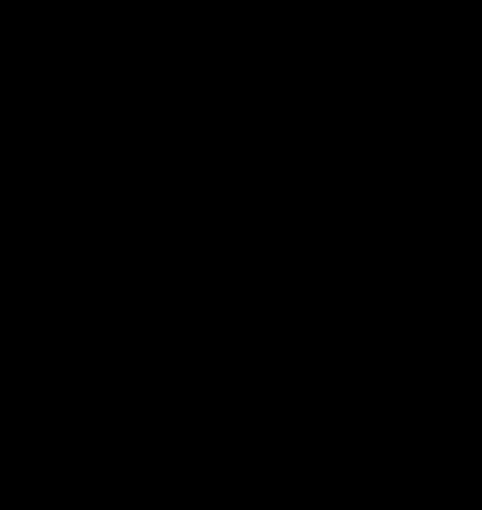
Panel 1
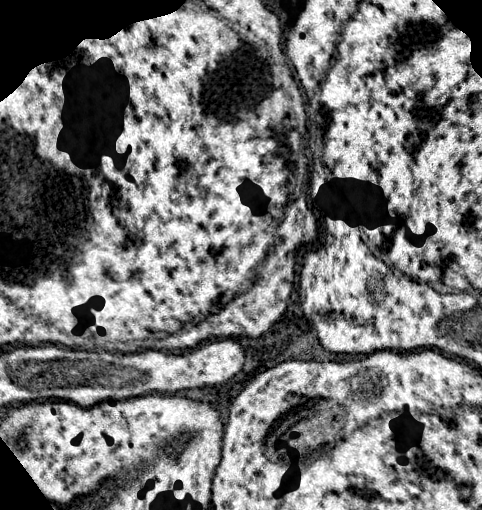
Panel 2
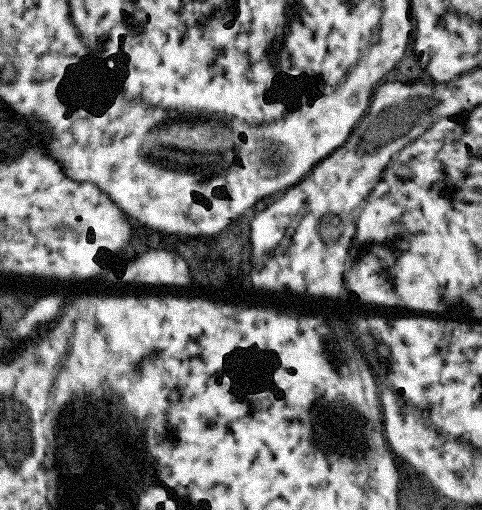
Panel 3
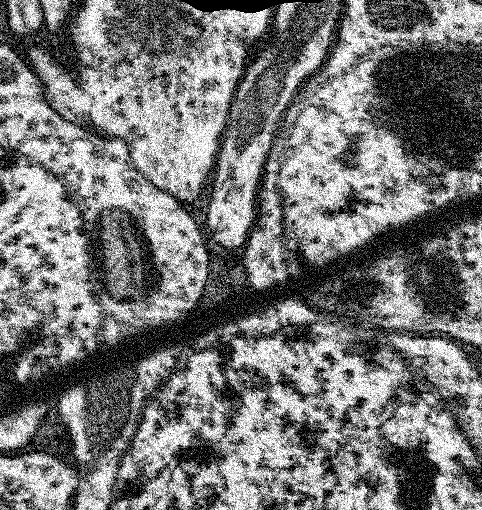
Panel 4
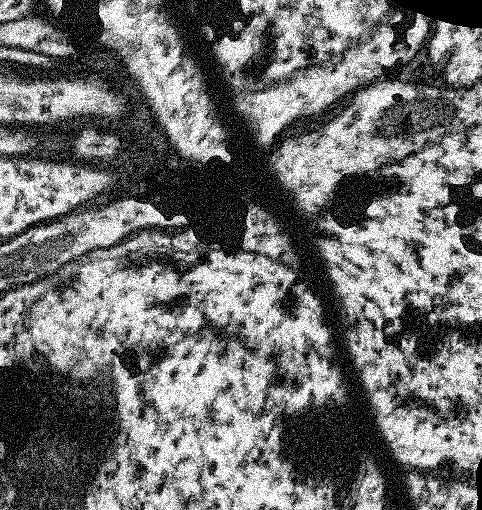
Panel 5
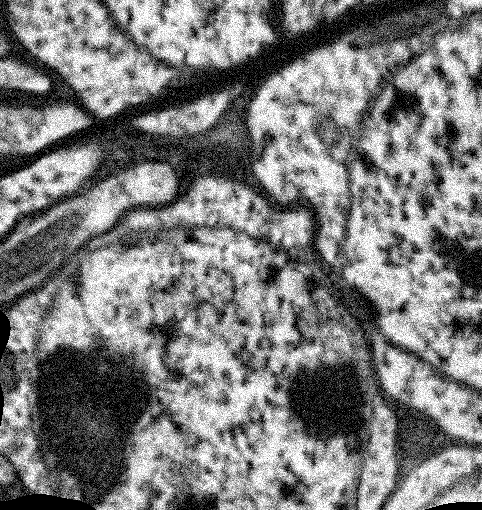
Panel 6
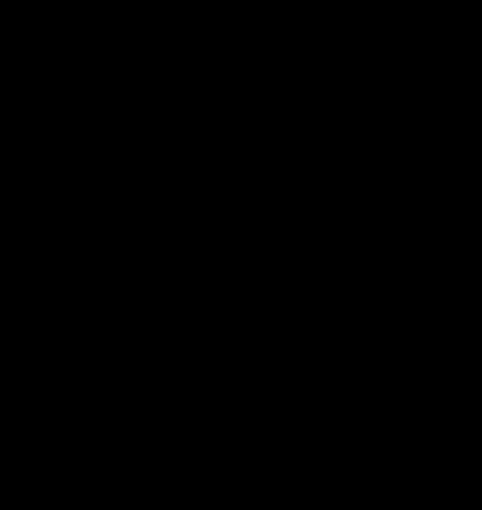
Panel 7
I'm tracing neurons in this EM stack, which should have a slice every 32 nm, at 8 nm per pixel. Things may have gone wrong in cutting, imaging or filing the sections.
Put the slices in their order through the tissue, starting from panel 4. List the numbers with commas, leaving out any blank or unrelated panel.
4, 3, 2, 6, 5

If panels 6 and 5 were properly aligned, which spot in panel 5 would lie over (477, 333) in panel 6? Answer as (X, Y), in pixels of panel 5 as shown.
(421, 409)

